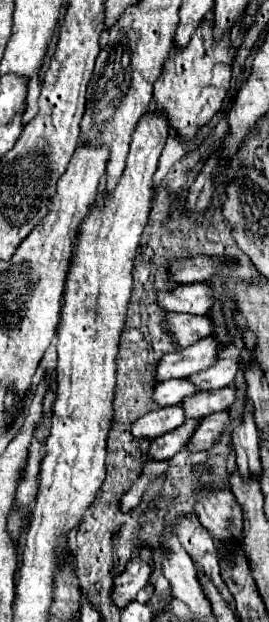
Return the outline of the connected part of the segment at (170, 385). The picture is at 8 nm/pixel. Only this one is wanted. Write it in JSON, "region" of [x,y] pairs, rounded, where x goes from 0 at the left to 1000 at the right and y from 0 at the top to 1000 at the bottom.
{"region":[[[628,609],[576,619],[569,645],[591,654],[628,654],[628,651],[673,648],[673,641],[688,641],[695,635],[717,635],[725,629],[732,629],[725,619],[703,616],[695,609]]]}

